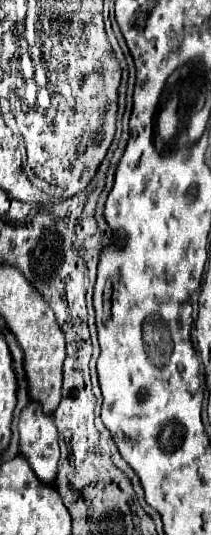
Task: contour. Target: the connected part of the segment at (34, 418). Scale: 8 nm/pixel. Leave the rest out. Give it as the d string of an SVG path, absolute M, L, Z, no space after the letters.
M29 402L19 416L21 434L21 456L27 458L35 476L53 484L59 464L59 436L51 416L43 414L39 402Z

